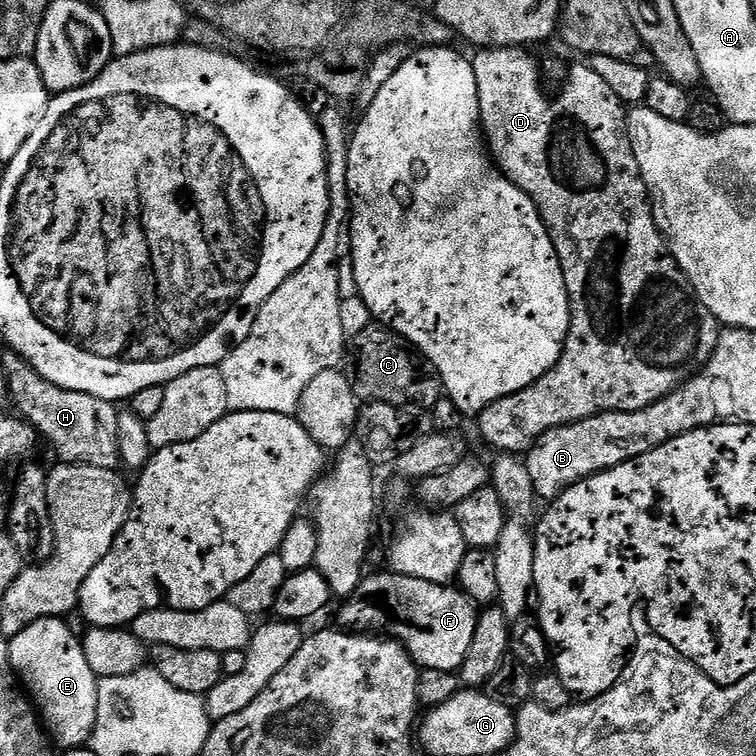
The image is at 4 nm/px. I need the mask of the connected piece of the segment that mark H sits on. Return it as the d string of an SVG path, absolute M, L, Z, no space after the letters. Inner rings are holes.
M8 354L8 357L5 358L2 375L8 379L8 394L11 403L16 403L17 410L15 409L15 411L36 429L42 437L43 443L45 440L61 456L59 459L63 463L85 464L113 470L121 467L120 451L118 450L118 408L113 401L94 398L90 394L82 394L74 390L62 390L58 386L46 382L46 378L42 378L42 374L38 374L22 357L15 354Z

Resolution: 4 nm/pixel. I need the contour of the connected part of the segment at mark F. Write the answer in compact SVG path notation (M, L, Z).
M383 571L361 579L358 592L364 601L352 598L341 603L339 627L360 634L387 633L408 651L417 668L459 673L476 629L477 605L455 587Z

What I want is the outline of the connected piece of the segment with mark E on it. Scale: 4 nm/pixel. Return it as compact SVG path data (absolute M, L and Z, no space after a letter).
M51 616L28 624L8 640L8 657L51 743L57 749L71 750L85 747L91 741L98 710L98 678L90 670L90 662L86 662L78 636L64 623L63 619Z

